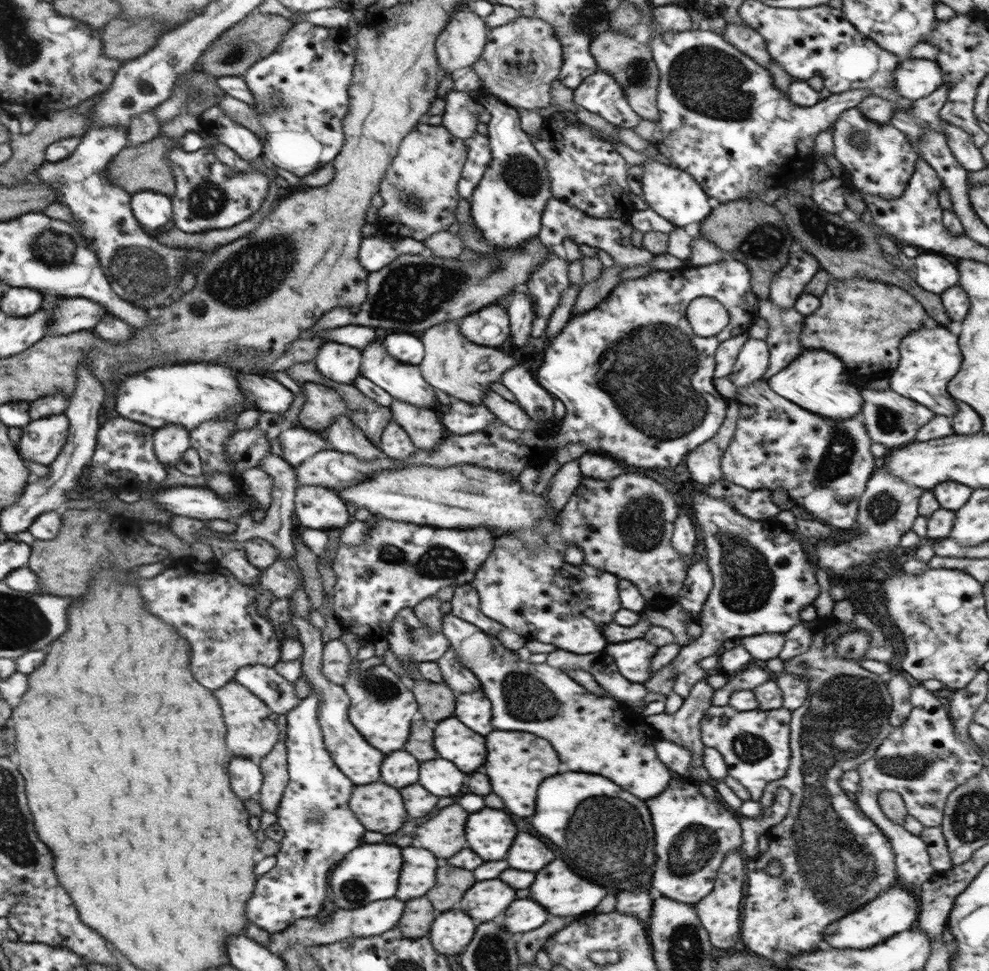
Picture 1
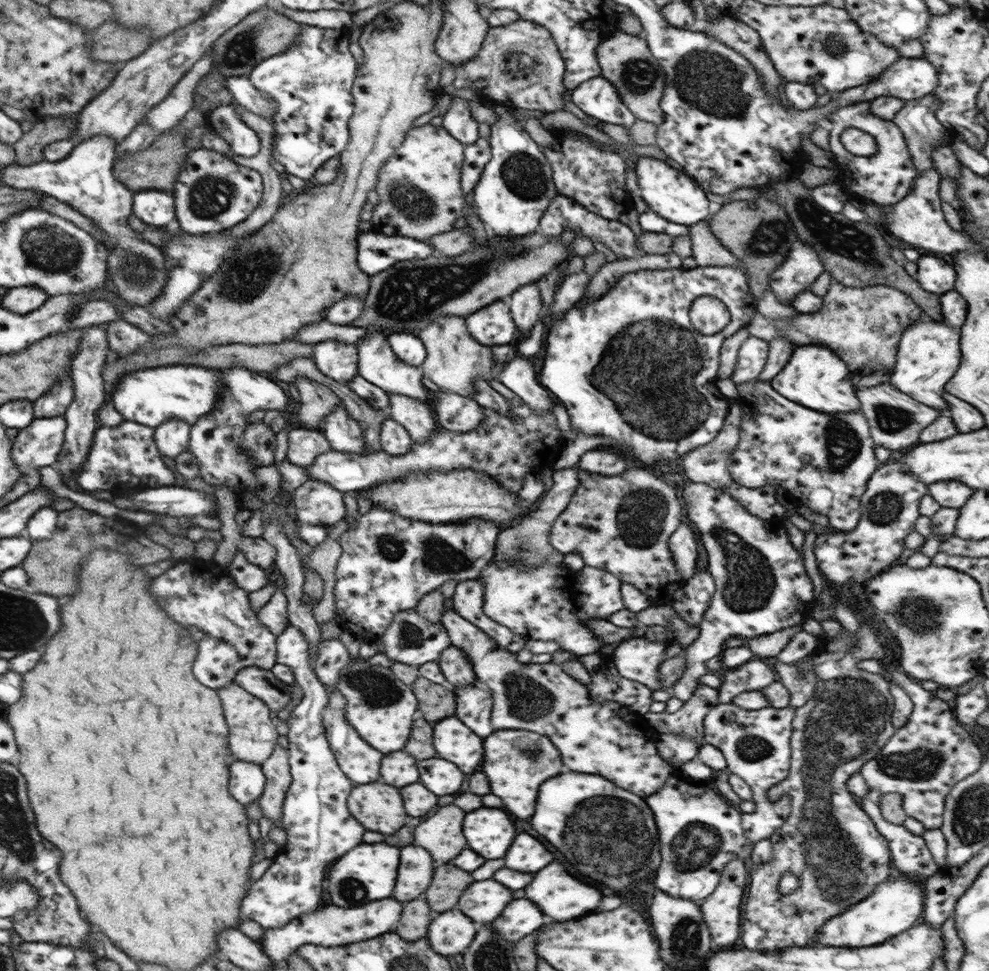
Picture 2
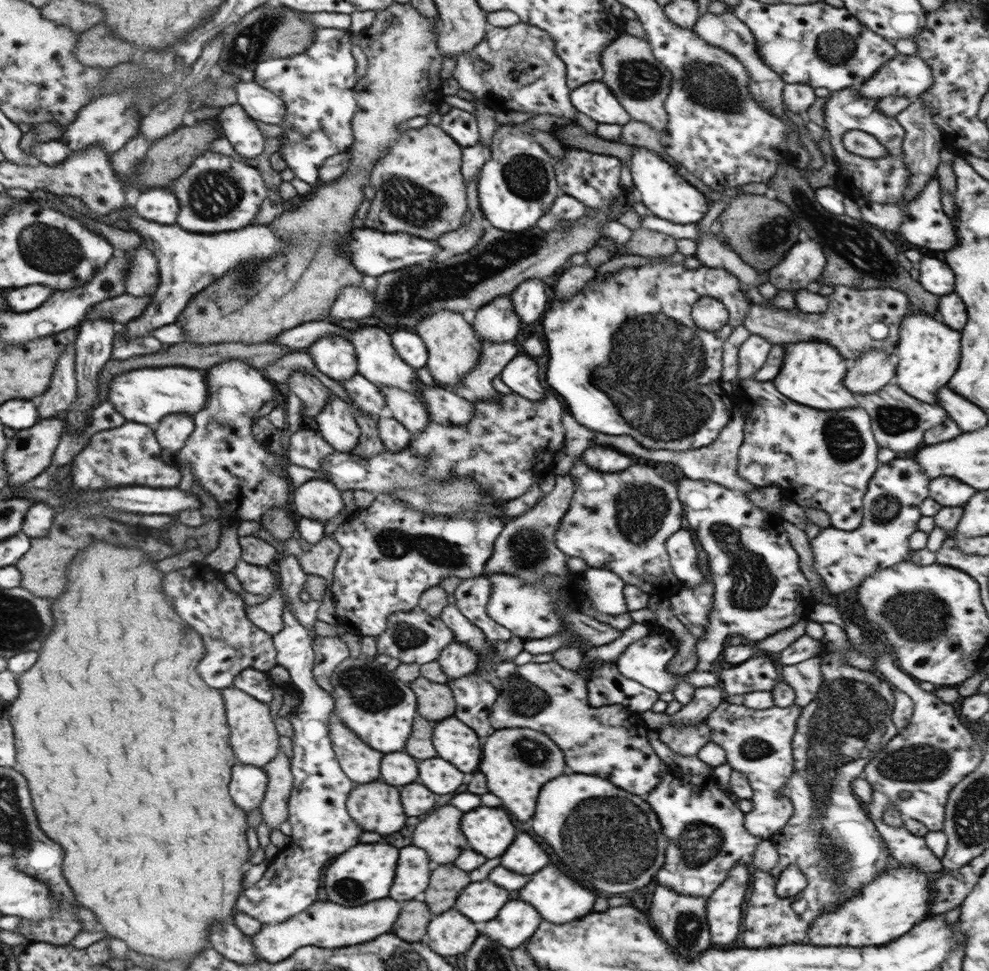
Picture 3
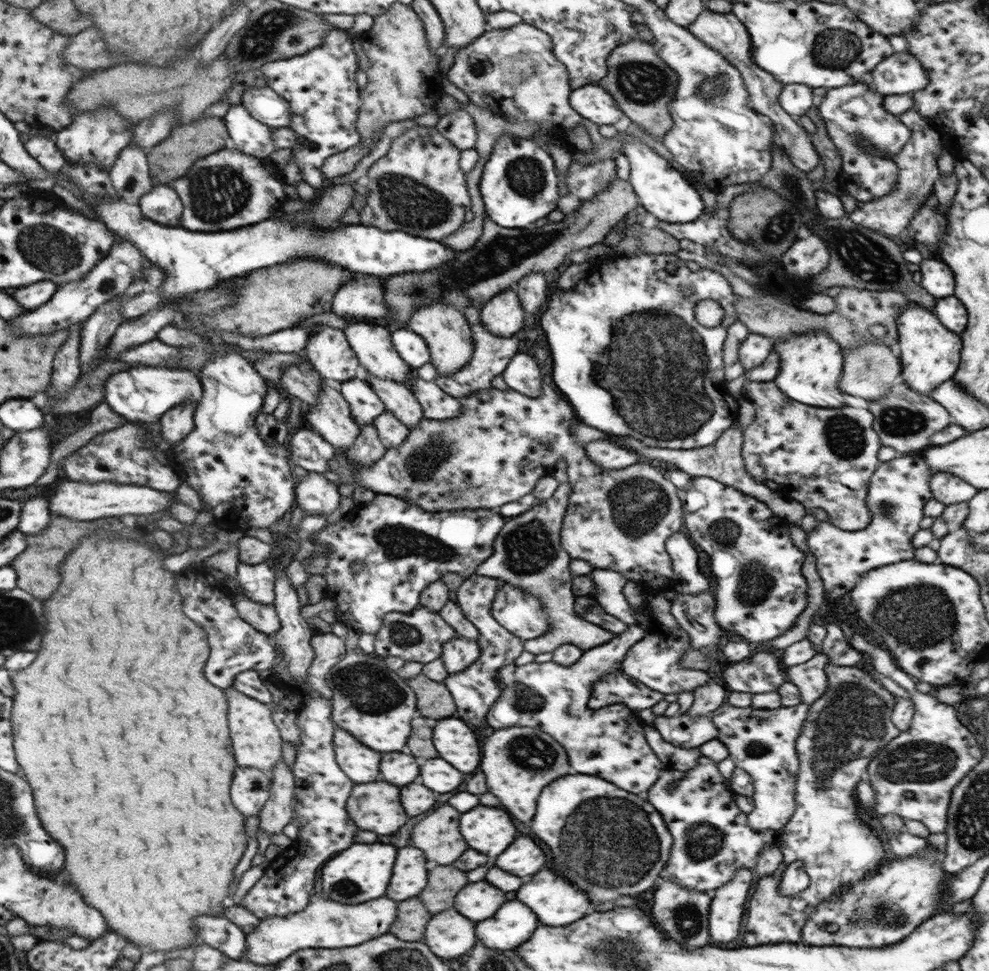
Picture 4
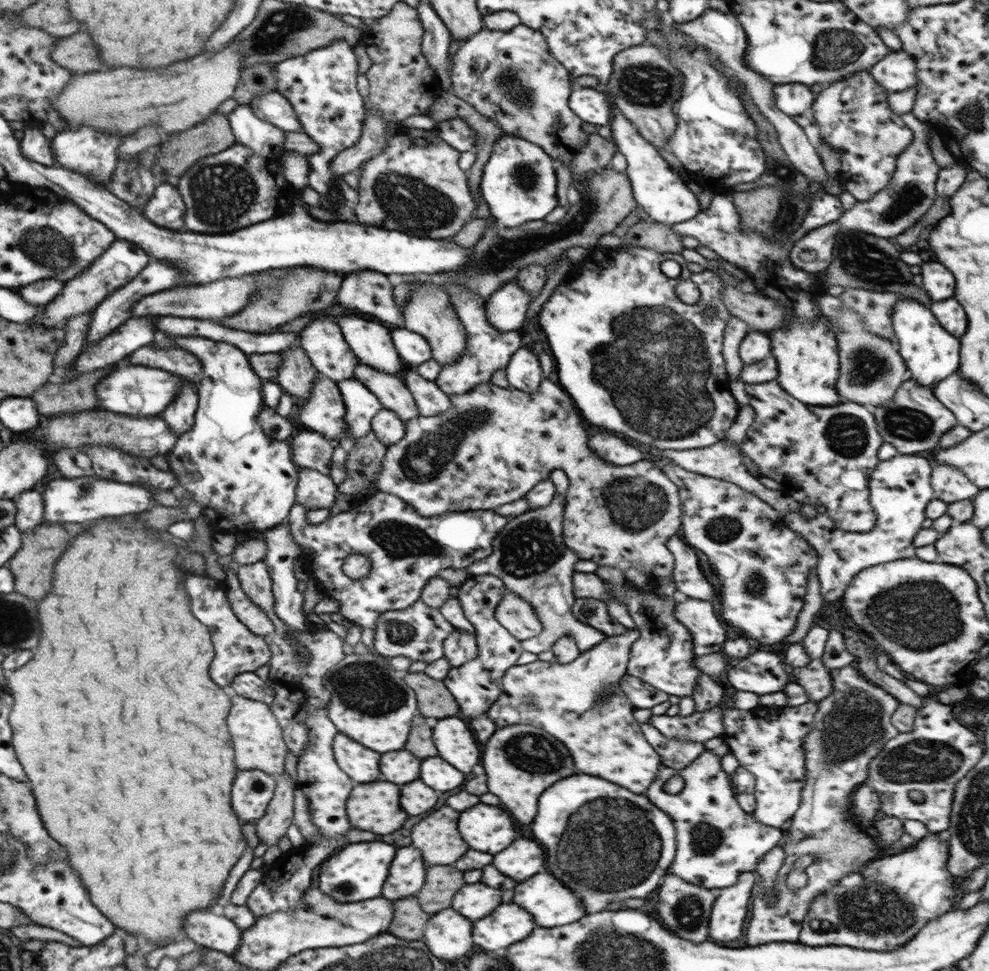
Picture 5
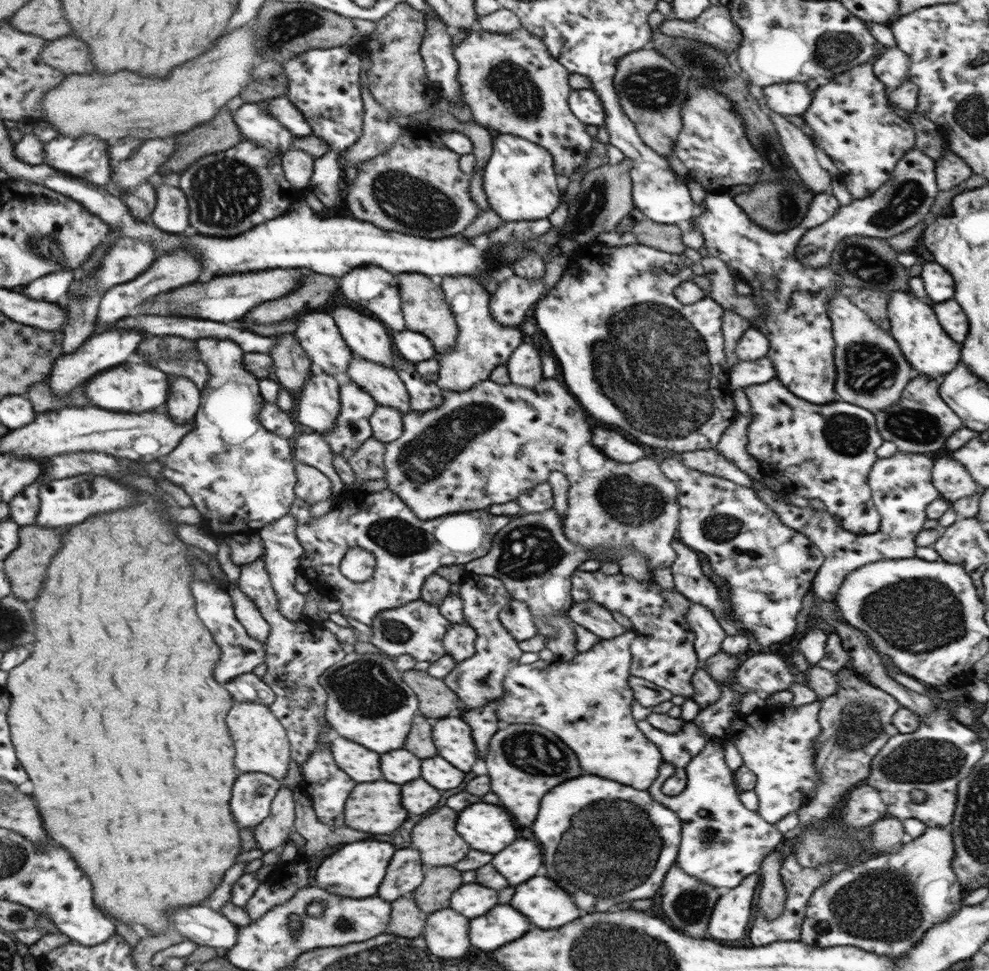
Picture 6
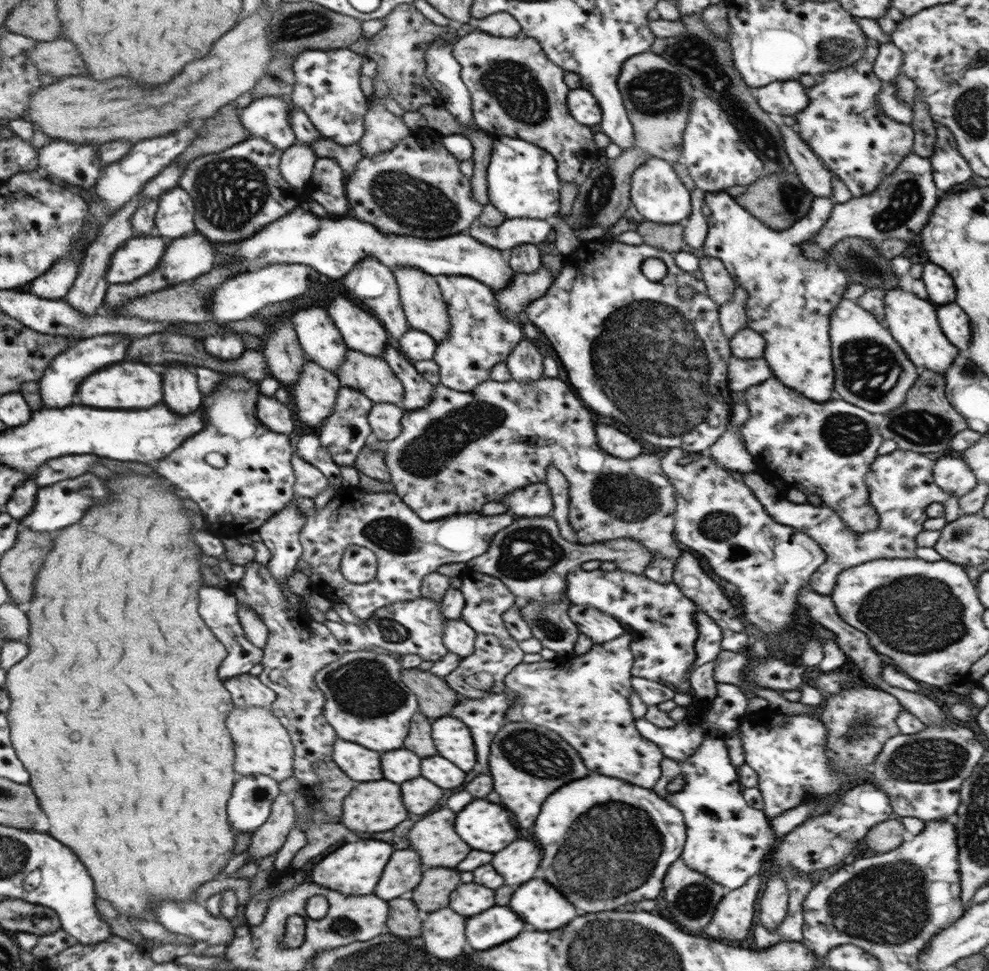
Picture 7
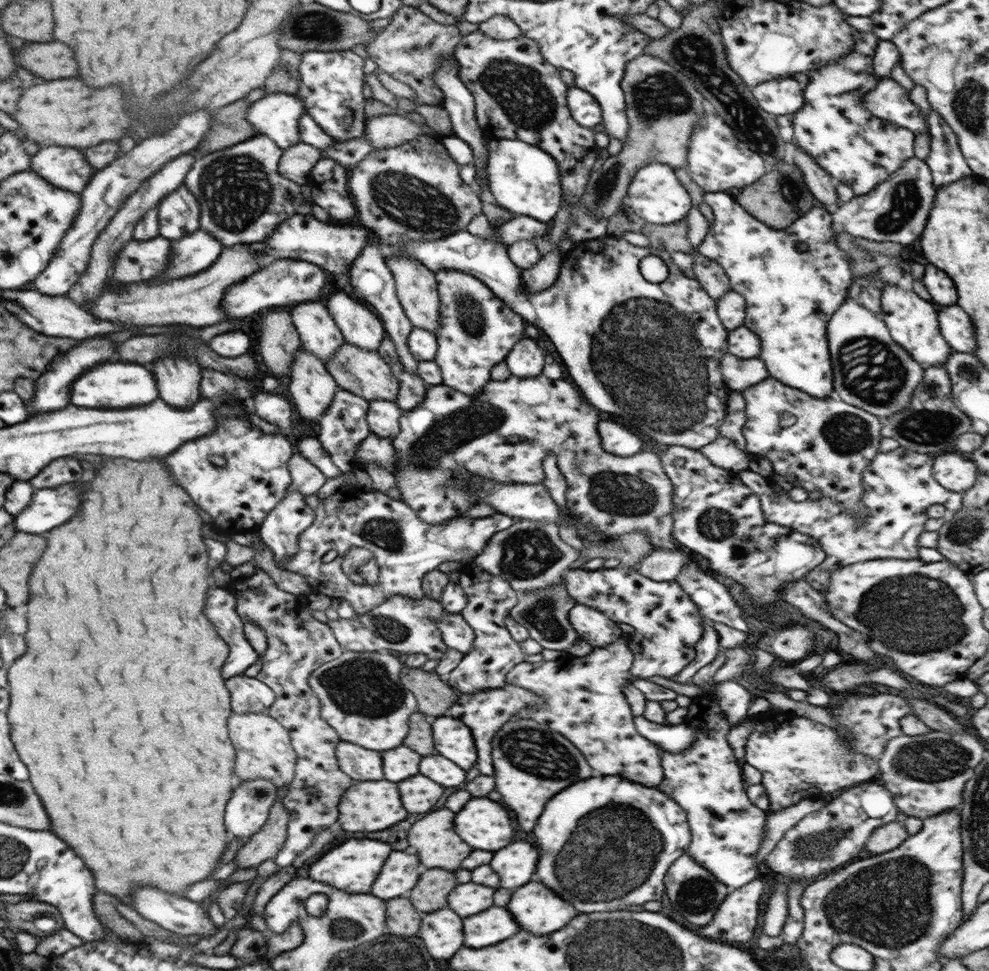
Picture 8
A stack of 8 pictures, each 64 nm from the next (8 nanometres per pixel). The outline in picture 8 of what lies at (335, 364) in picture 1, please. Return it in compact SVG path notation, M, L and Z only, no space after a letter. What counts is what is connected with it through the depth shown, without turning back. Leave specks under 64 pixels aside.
M315 300L297 303L289 315L301 348L323 364L330 356L334 356L344 340L325 305Z

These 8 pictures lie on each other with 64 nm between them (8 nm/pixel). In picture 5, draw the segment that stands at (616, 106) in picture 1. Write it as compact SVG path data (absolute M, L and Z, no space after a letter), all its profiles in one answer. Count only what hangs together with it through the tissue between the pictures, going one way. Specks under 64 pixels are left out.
M573 87L568 96L568 107L583 122L597 126L609 124L611 117L611 102L609 98L590 87Z

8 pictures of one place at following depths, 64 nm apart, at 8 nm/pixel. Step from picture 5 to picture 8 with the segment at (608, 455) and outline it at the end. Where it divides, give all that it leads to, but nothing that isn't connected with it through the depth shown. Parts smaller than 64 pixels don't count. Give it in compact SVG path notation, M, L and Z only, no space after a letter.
M601 420L596 430L603 450L615 456L628 457L637 454L643 446L643 442L633 432L625 430L621 424Z

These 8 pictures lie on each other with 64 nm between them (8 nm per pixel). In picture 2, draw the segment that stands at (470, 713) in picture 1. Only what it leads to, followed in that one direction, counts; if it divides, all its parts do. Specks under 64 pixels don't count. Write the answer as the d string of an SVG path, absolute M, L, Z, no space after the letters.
M477 678L473 685L451 686L455 698L455 716L471 732L485 738L493 730L490 723L491 691Z

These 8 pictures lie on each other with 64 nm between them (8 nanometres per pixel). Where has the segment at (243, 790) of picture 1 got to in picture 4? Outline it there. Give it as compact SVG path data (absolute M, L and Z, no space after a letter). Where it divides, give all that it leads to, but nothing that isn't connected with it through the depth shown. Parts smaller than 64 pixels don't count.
M237 768L237 776L233 776L233 804L245 812L245 816L258 816L265 800L269 798L270 776L257 768Z

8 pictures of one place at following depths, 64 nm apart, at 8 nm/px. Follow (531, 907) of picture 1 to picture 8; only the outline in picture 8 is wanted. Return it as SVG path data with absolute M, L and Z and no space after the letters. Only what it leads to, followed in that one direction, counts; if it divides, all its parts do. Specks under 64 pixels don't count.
M491 906L485 912L469 916L463 920L463 936L465 946L481 948L487 944L495 944L513 936L517 932L517 924L507 914L505 908Z

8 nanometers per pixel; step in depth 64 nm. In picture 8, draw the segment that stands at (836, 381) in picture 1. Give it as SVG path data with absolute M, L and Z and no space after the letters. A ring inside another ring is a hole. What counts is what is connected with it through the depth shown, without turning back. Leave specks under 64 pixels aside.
M704 192L702 199L707 208L710 207L714 220L695 250L717 262L729 280L731 291L743 296L745 304L742 325L761 340L761 352L757 358L767 368L767 374L785 386L807 392L809 396L827 396L831 392L831 364L827 354L826 326L831 314L847 300L853 282L849 261L835 244L835 234L831 231L831 210L817 201L789 226L774 229L745 212L727 192ZM797 241L804 242L808 250L799 252L795 248Z

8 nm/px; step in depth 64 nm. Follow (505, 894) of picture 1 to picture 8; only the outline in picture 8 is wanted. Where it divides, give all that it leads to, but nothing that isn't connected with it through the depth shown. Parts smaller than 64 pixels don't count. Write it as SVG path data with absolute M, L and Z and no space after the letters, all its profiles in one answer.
M473 882L459 884L453 888L453 892L449 892L447 906L457 916L465 918L465 916L471 916L471 914L477 914L477 912L489 908L493 904L491 894L493 894L491 888L485 888L485 886L473 884Z

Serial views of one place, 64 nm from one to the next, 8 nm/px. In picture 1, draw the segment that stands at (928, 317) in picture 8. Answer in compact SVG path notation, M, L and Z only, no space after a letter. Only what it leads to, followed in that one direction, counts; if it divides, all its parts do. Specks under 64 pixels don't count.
M946 326L921 327L900 339L898 356L897 367L888 377L889 389L899 396L925 406L934 415L943 414L950 418L957 411L957 406L946 392L946 387L959 370L962 360L958 336L953 335Z

